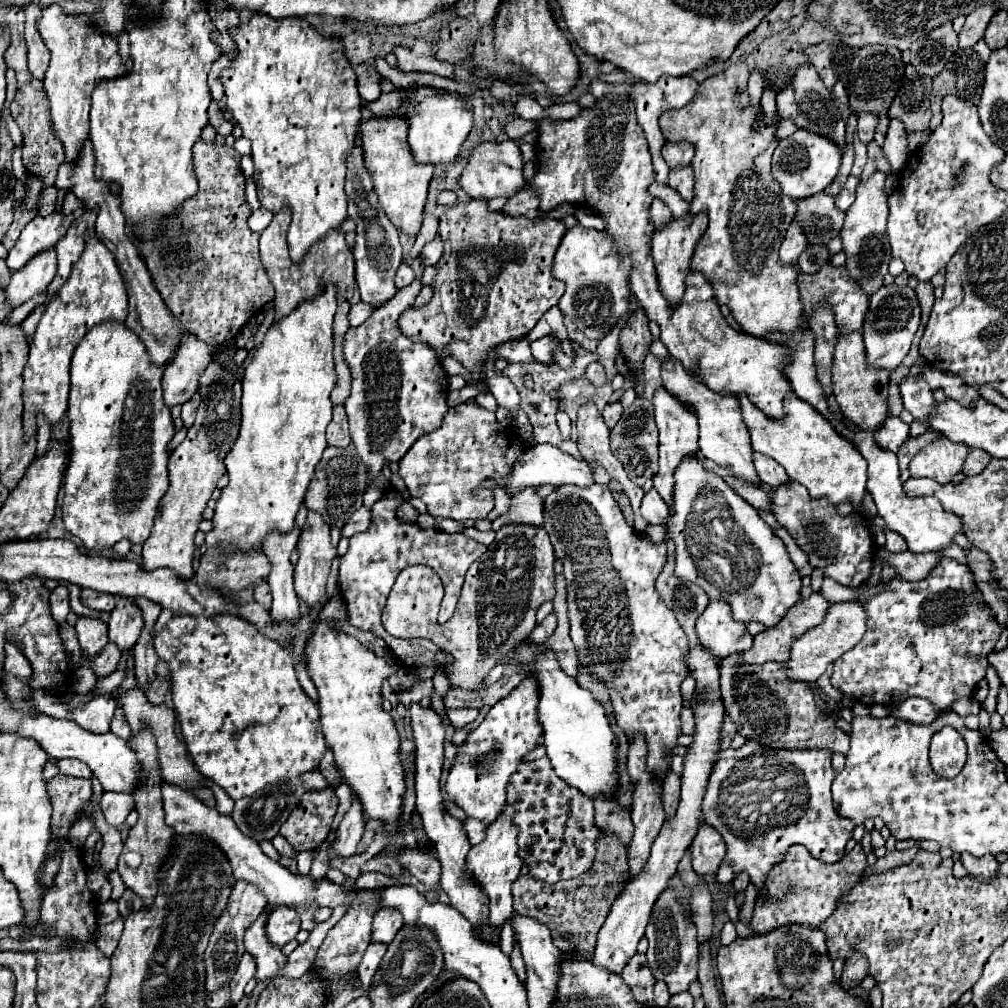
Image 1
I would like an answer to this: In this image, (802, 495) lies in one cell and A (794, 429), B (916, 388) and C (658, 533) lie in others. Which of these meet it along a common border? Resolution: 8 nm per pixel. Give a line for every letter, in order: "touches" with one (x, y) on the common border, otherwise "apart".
A: touches (810, 495)
B: apart
C: apart

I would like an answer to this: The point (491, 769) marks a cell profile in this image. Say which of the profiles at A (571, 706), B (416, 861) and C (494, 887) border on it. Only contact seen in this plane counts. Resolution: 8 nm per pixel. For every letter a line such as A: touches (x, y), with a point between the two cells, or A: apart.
A: touches (537, 705)
B: apart
C: touches (498, 815)

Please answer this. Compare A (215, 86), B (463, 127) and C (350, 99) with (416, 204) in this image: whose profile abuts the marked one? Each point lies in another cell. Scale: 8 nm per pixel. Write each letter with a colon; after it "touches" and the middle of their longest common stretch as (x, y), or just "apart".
A: apart
B: touches (410, 149)
C: touches (359, 126)

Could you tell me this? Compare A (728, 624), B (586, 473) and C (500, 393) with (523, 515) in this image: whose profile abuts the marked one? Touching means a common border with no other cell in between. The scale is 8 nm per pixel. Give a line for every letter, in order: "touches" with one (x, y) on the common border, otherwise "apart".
A: apart
B: touches (523, 489)
C: apart

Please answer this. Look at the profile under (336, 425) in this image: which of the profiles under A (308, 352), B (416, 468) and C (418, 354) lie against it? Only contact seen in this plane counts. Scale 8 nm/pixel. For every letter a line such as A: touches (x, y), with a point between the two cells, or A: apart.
A: touches (327, 426)
B: apart
C: touches (347, 423)

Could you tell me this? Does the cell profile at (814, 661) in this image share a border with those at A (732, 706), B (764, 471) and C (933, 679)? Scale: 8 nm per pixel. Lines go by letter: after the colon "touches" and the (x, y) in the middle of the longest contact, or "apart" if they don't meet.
A: touches (796, 678)
B: apart
C: touches (863, 634)

